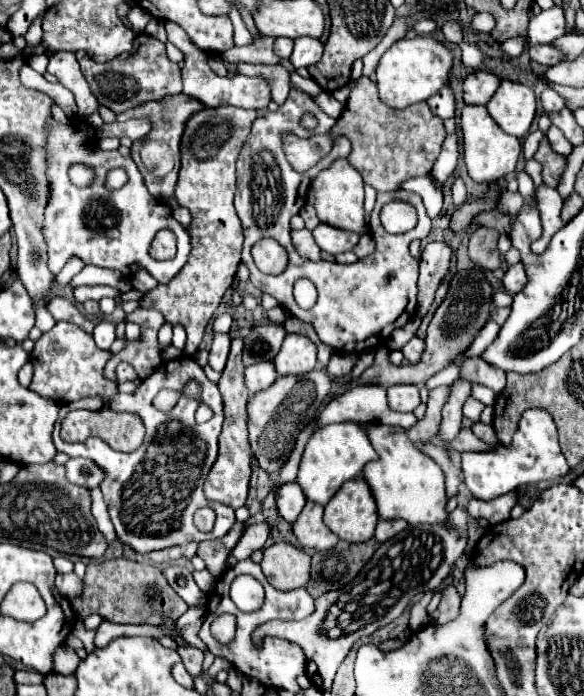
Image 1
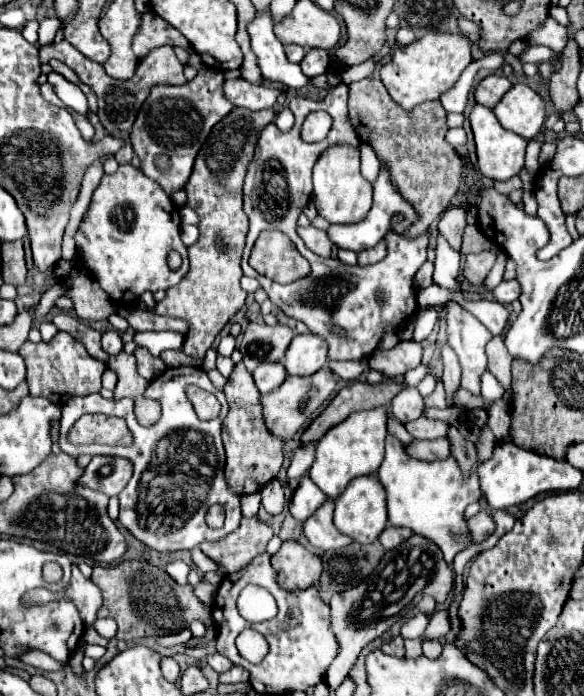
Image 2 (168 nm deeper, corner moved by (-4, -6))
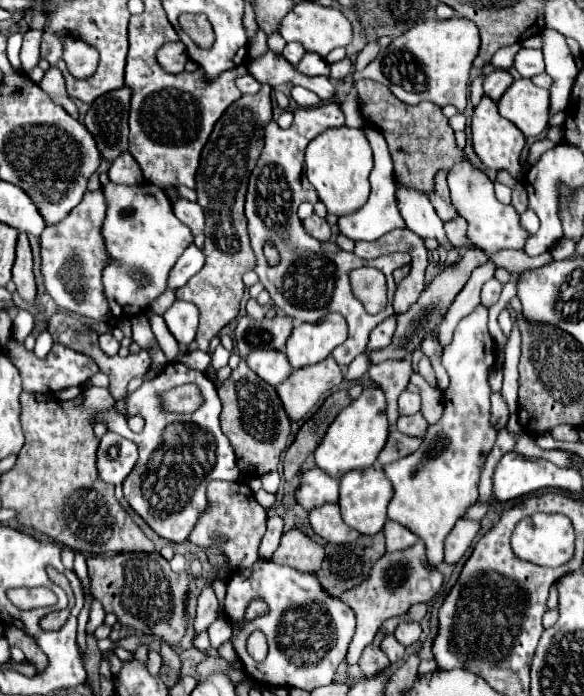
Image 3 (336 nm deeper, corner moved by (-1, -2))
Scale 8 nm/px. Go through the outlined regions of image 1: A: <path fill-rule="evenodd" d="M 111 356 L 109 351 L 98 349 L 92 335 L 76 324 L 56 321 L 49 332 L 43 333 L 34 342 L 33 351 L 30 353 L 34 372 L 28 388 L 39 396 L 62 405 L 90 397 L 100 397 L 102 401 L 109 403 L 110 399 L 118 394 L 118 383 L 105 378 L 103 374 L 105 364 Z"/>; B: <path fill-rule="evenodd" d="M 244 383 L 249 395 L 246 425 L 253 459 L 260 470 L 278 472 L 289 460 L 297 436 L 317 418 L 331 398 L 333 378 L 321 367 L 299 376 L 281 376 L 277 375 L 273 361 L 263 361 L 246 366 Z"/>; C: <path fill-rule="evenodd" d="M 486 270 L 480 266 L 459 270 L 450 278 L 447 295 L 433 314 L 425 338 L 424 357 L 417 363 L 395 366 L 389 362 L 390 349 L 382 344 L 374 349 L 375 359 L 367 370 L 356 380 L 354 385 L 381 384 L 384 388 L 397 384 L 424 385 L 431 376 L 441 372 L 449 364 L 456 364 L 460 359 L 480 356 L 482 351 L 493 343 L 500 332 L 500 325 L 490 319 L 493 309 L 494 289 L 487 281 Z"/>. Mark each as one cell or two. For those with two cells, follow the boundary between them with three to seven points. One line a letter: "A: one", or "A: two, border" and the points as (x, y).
A: one
B: two, border (278, 375), (265, 389), (249, 396)
C: two, border (490, 319), (482, 326), (464, 350), (461, 355), (462, 358)

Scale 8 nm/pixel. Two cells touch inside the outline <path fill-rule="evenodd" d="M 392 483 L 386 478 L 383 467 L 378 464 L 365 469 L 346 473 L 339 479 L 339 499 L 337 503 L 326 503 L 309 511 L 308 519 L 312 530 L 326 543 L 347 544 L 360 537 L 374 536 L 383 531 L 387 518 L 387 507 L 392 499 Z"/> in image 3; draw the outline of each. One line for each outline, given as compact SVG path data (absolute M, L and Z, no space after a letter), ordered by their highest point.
M378 464L365 469L357 469L346 473L339 479L340 517L346 525L364 536L374 536L383 531L387 518L387 507L392 499L392 483L386 478L383 467Z
M326 503L313 508L309 511L308 519L312 530L326 543L347 544L354 542L361 535L342 520L337 503Z

